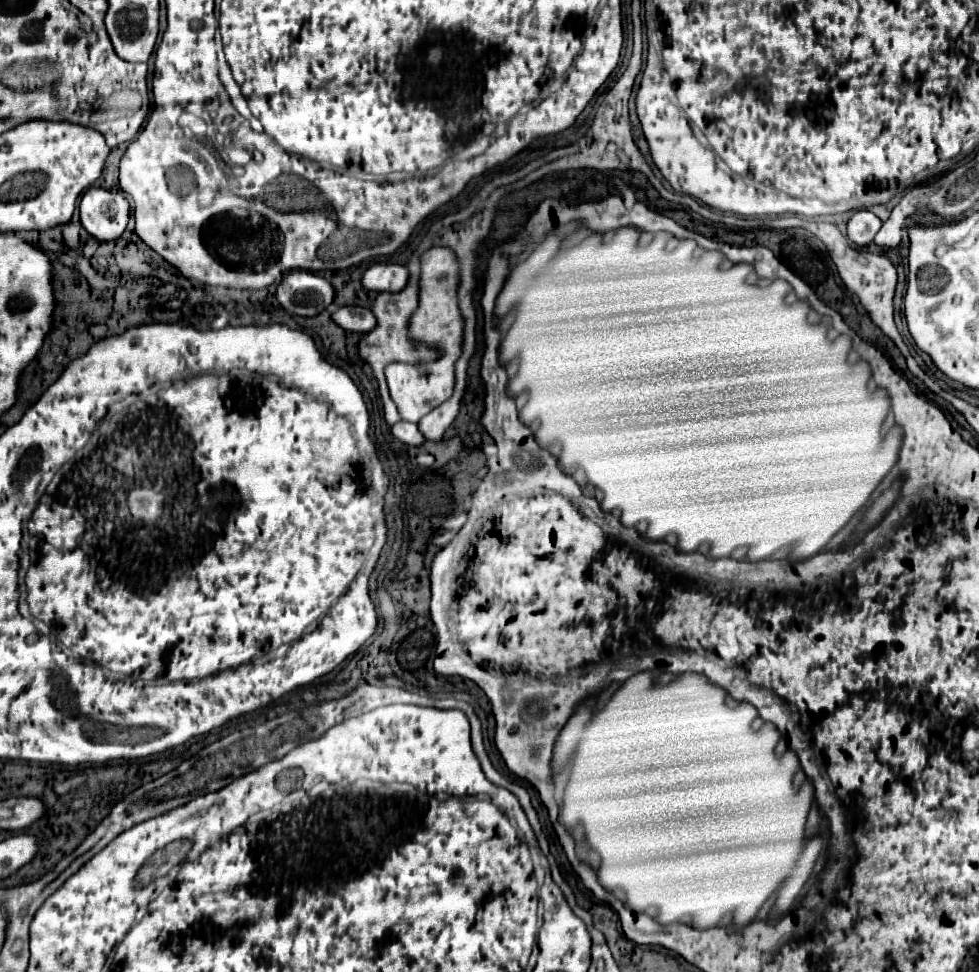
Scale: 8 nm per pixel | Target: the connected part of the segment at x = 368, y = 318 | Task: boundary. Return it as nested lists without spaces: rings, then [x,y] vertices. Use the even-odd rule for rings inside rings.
[[[339,307],[331,319],[345,331],[355,331],[355,333],[367,333],[375,327],[375,317],[369,309],[365,307]]]

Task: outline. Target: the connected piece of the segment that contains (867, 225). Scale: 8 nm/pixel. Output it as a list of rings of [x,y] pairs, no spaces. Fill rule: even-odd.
[[[857,211],[847,223],[847,237],[855,245],[867,245],[867,243],[873,241],[879,227],[881,227],[881,221],[879,221],[879,217],[875,213]]]

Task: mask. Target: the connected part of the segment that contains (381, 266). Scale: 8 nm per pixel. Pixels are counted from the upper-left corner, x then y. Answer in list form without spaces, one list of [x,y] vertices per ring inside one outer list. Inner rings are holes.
[[[373,263],[365,269],[361,283],[371,291],[399,291],[407,283],[407,269],[397,263]]]

